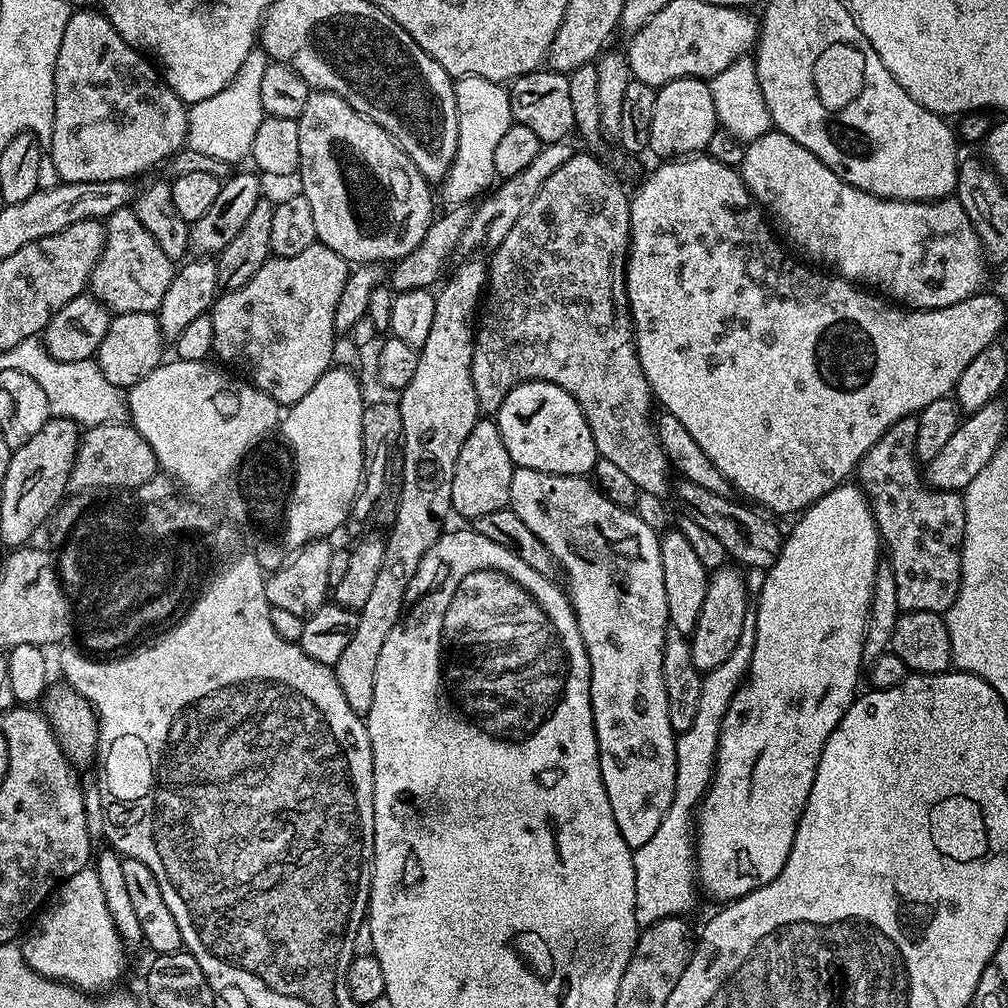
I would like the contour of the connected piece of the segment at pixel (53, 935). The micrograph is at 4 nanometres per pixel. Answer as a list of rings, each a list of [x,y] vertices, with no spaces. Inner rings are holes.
[[[89,866],[78,870],[78,874],[63,881],[48,897],[43,907],[35,913],[27,932],[23,937],[24,944],[22,943],[24,960],[40,976],[70,984],[85,994],[104,994],[119,985],[116,983],[119,982],[120,975],[124,972],[126,945],[120,939],[114,918],[107,909],[105,895],[102,894],[102,885],[95,867]]]

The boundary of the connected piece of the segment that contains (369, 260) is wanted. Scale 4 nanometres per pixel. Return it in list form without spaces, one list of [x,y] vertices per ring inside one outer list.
[[[315,90],[309,91],[306,106],[302,106],[302,114],[300,119],[296,121],[296,125],[298,126],[298,154],[300,155],[299,191],[306,198],[306,202],[310,202],[310,211],[314,214],[314,230],[319,243],[325,244],[330,250],[334,250],[334,254],[338,254],[342,259],[351,262],[353,265],[358,265],[395,262],[402,259],[406,254],[410,254],[410,250],[414,250],[424,241],[426,230],[432,225],[434,219],[432,192],[428,189],[431,188],[429,181],[425,180],[424,175],[416,169],[414,162],[410,162],[410,158],[398,147],[394,138],[390,134],[386,134],[386,130],[382,130],[382,126],[378,126],[374,122],[370,122],[370,118],[358,114],[358,110],[354,110],[354,106],[350,106],[342,98],[338,98],[338,94]]]

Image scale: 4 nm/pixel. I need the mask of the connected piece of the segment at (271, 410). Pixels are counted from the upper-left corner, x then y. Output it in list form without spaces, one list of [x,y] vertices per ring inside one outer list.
[[[172,358],[160,363],[153,372],[146,374],[146,378],[142,378],[142,382],[126,392],[130,423],[142,438],[146,438],[146,442],[150,442],[159,471],[168,473],[171,478],[180,475],[180,481],[196,492],[208,492],[217,488],[218,482],[231,477],[236,472],[236,463],[282,419],[281,405],[274,398],[255,388],[247,379],[237,378],[231,371],[215,366],[220,367],[202,360],[186,362]]]

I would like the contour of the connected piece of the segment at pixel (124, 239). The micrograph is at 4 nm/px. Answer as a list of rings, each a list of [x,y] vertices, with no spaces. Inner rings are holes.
[[[131,207],[114,210],[104,224],[104,249],[92,271],[91,295],[113,313],[151,312],[162,306],[162,298],[170,287],[174,262],[162,254],[162,246],[138,222]]]

